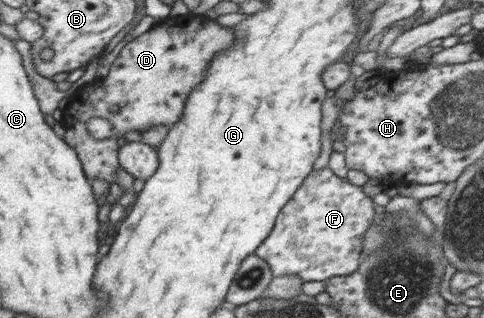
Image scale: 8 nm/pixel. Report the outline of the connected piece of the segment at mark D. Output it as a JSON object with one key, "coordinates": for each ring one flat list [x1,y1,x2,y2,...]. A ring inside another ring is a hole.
{"coordinates":[[166,18,160,23,154,24,148,32,135,38,121,50,119,56,113,64,110,65,108,75,105,78,95,79,94,83,83,85,77,90,75,96,68,100,61,123,68,130,65,132,65,142,75,149,77,157,84,161,85,172,88,173,89,180,101,178,109,183,116,182,117,171,120,169,118,161,118,150,120,146,117,141,124,138,125,133,131,131,149,131,153,127,161,125,170,127,181,121,181,115,184,114,187,100,190,92,197,86,200,86,206,78,209,61,217,57,219,53,227,51,233,47,235,36,233,30,225,26,219,26,215,22,203,22,203,24,185,24,185,20,172,20],[111,106,117,106,118,112,113,112],[91,118,103,118,109,120,113,126,114,134,111,138,97,140,91,137,87,131,87,120]]}

